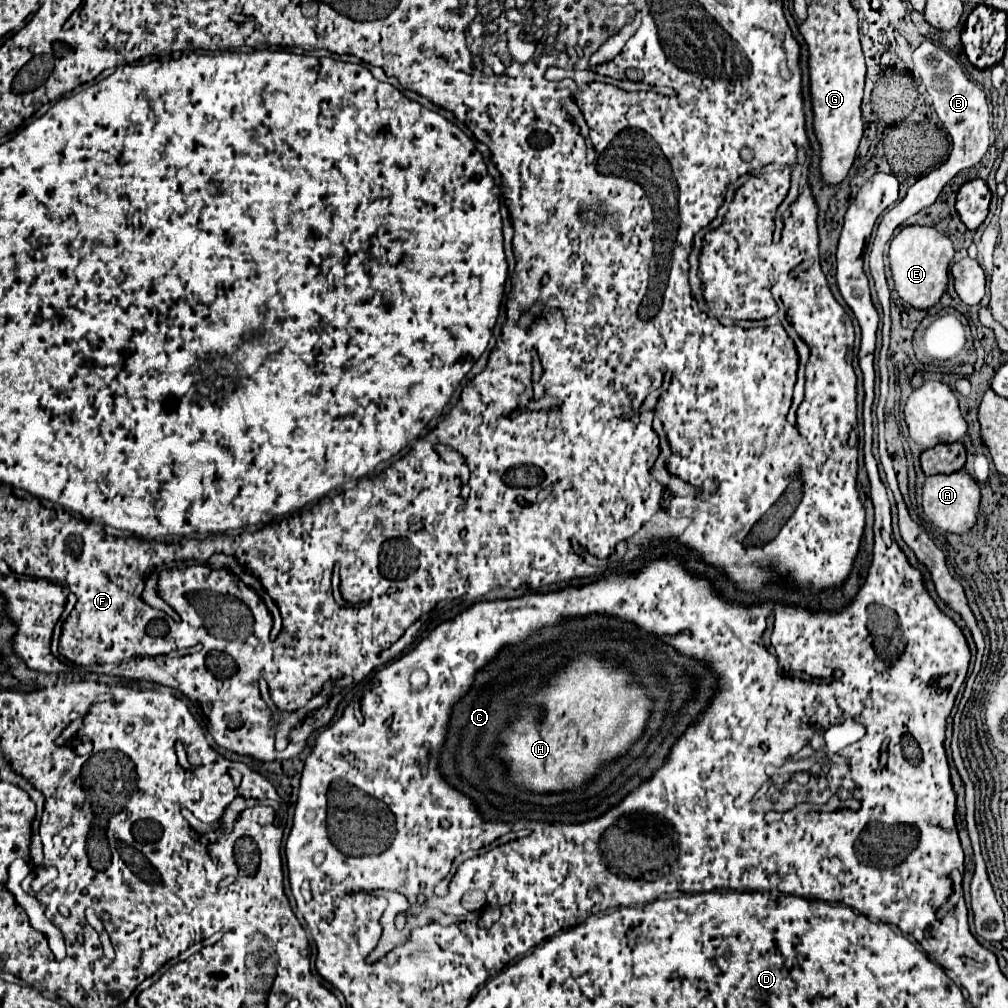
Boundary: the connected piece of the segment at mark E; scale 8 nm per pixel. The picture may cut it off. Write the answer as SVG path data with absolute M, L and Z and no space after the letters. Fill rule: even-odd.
M908 225L892 239L888 251L890 273L894 279L894 289L902 301L914 309L930 309L940 301L948 285L948 265L954 257L952 241L934 227Z

